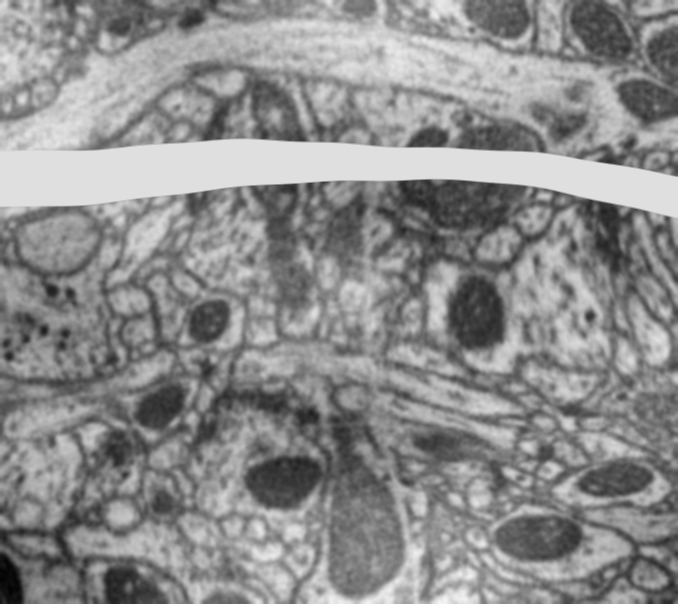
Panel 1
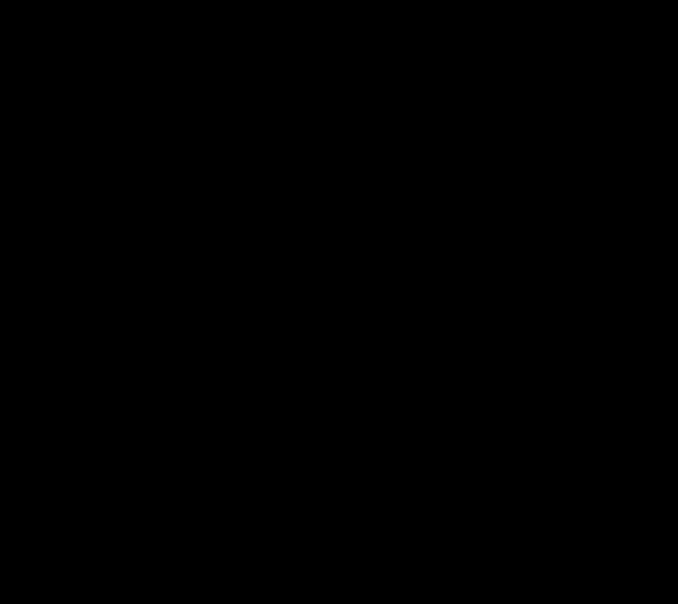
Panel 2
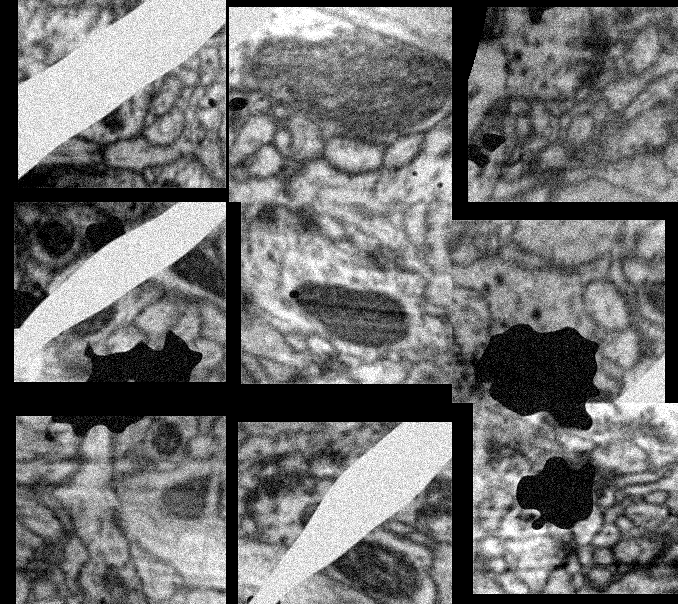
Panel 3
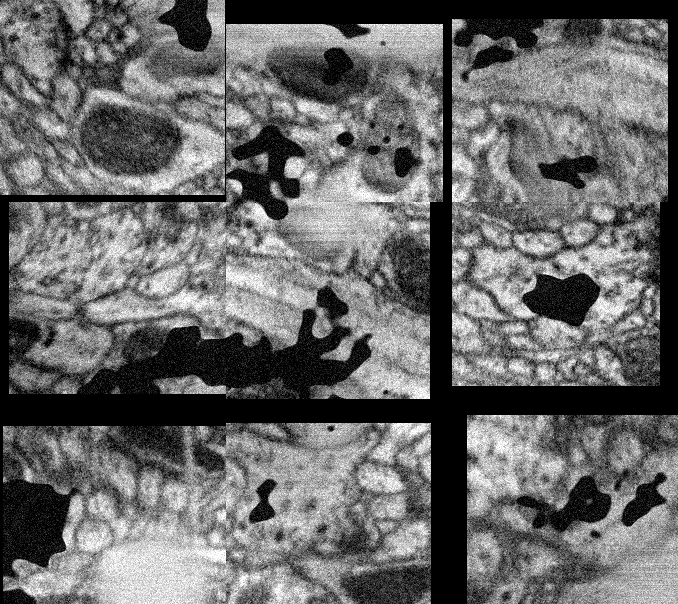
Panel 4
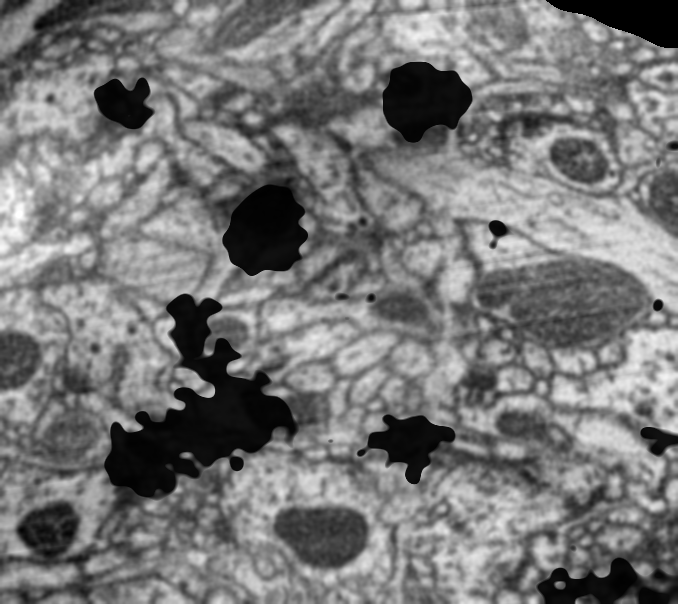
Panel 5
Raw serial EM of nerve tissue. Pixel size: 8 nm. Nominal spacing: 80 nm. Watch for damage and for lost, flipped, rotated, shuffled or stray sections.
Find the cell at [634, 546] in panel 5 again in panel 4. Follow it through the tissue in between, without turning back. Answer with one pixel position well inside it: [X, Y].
[143, 6]

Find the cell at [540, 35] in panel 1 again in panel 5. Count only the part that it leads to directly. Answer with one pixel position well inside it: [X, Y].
[634, 147]

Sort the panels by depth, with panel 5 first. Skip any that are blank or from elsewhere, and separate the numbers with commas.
5, 3, 4, 1

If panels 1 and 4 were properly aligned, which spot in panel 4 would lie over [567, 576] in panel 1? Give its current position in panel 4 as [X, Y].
[160, 187]

